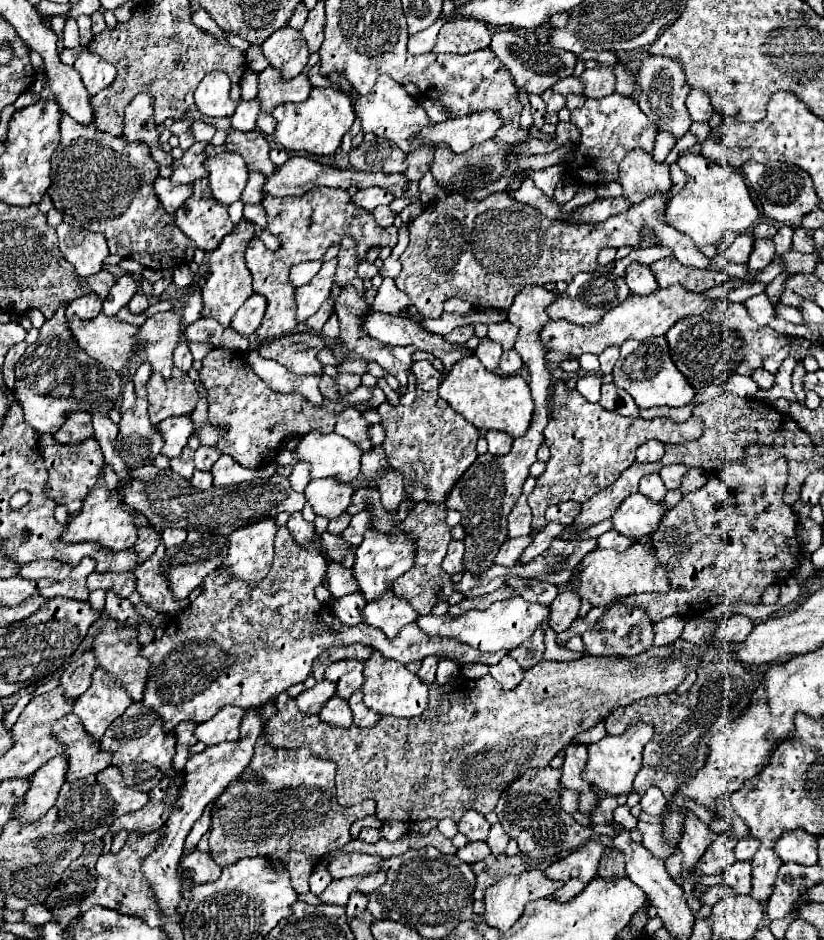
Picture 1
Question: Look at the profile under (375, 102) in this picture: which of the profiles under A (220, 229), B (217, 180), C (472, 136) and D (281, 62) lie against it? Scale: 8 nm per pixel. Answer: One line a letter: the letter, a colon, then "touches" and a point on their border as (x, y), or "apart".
A: apart
B: apart
C: touches (419, 133)
D: apart

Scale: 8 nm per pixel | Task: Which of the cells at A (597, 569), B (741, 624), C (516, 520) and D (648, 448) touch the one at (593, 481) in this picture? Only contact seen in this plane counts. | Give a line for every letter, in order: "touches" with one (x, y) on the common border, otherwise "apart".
A: apart
B: apart
C: touches (530, 511)
D: touches (647, 441)

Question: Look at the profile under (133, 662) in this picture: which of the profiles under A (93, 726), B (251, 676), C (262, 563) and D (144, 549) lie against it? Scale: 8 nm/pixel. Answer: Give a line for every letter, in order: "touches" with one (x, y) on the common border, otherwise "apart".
A: touches (118, 681)
B: touches (148, 672)
C: apart
D: apart

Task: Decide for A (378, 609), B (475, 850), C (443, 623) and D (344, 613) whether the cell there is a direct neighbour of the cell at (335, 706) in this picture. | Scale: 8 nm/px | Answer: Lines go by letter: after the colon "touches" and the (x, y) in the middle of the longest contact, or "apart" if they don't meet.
A: apart
B: apart
C: apart
D: apart

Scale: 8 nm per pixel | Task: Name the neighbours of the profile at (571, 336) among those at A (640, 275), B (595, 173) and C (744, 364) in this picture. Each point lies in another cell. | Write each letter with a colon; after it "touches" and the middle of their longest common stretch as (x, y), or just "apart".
A: touches (644, 294)
B: apart
C: touches (691, 315)

